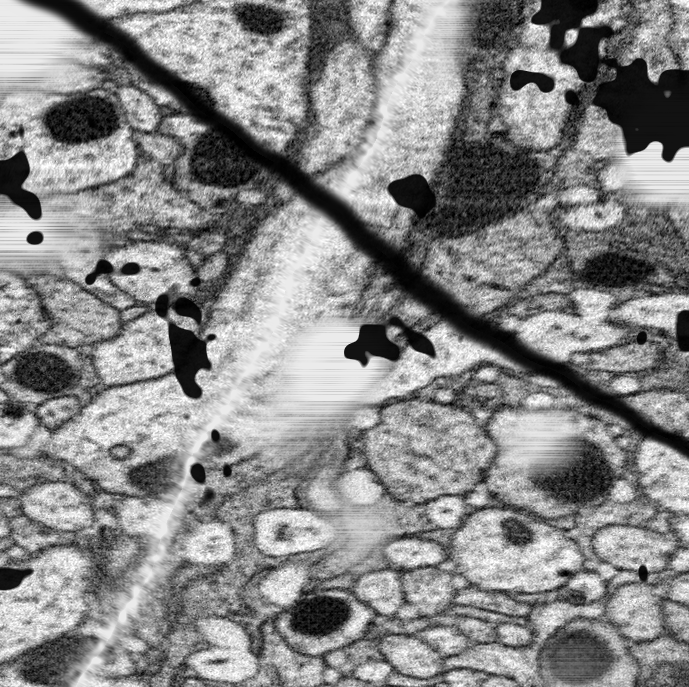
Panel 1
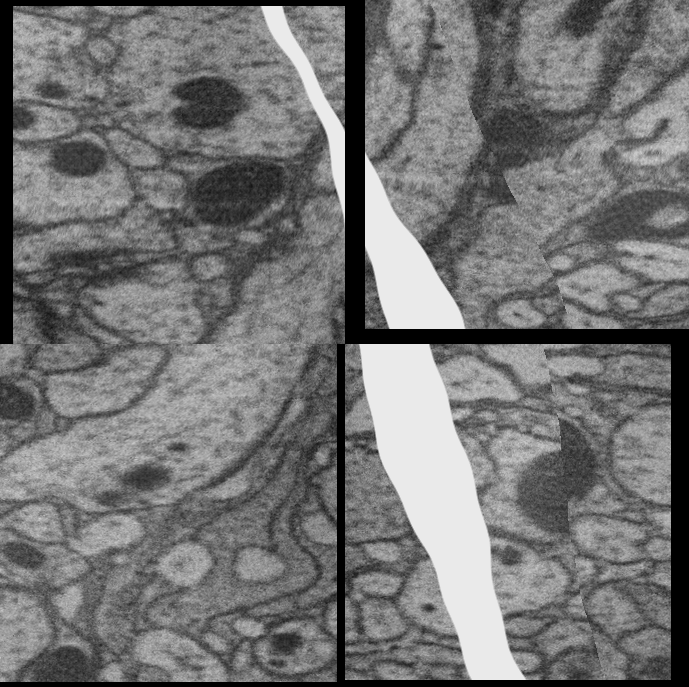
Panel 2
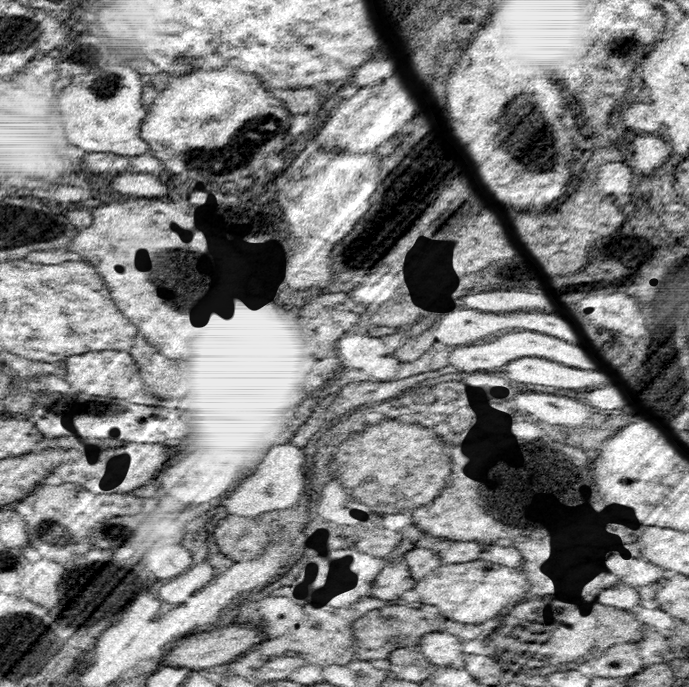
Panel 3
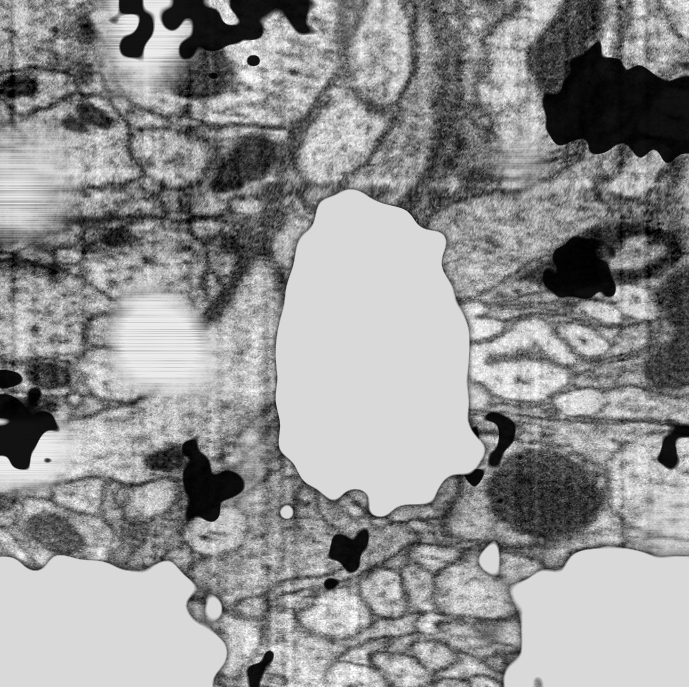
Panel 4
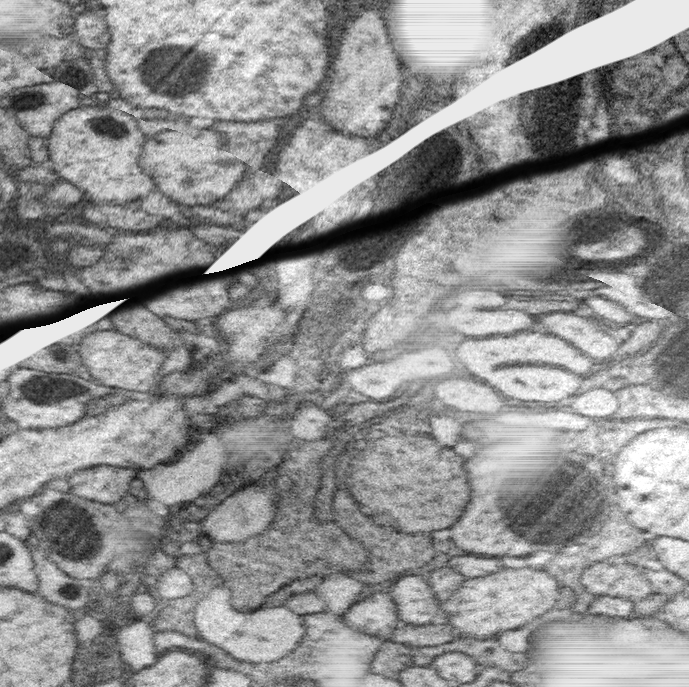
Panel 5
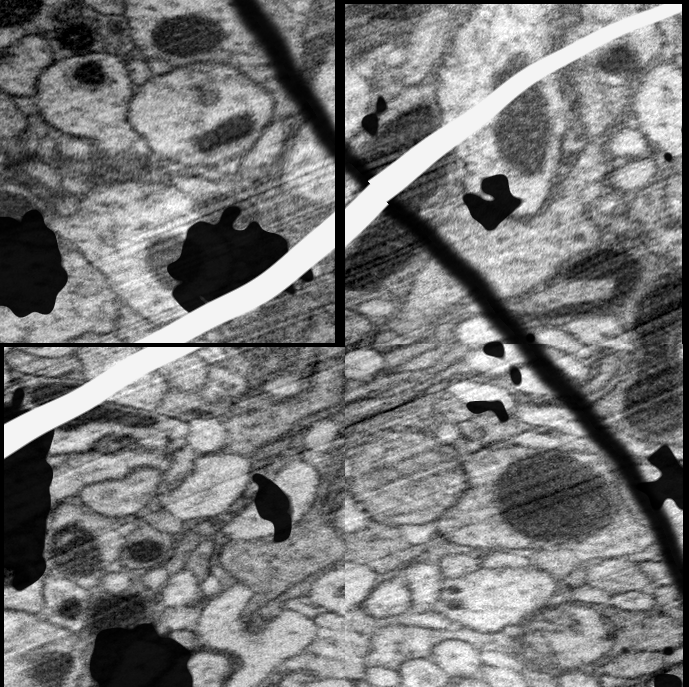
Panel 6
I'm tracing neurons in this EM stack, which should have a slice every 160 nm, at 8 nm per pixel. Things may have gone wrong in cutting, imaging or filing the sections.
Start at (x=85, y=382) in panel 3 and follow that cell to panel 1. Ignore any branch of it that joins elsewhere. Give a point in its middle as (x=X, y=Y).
(x=153, y=345)

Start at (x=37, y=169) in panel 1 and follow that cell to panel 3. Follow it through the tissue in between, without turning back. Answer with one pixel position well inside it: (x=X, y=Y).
(x=102, y=111)

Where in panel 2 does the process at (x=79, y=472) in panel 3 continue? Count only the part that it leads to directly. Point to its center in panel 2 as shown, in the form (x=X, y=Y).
(x=40, y=522)

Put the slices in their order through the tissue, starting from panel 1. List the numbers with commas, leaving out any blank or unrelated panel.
1, 2, 4, 5, 6, 3

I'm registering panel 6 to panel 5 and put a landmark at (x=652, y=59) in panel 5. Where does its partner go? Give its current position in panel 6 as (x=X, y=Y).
(x=630, y=42)

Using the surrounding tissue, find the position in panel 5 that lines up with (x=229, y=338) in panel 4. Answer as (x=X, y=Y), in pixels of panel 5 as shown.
(x=240, y=328)

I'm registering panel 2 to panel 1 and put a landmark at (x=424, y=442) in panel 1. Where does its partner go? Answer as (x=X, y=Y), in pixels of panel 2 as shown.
(x=366, y=487)

